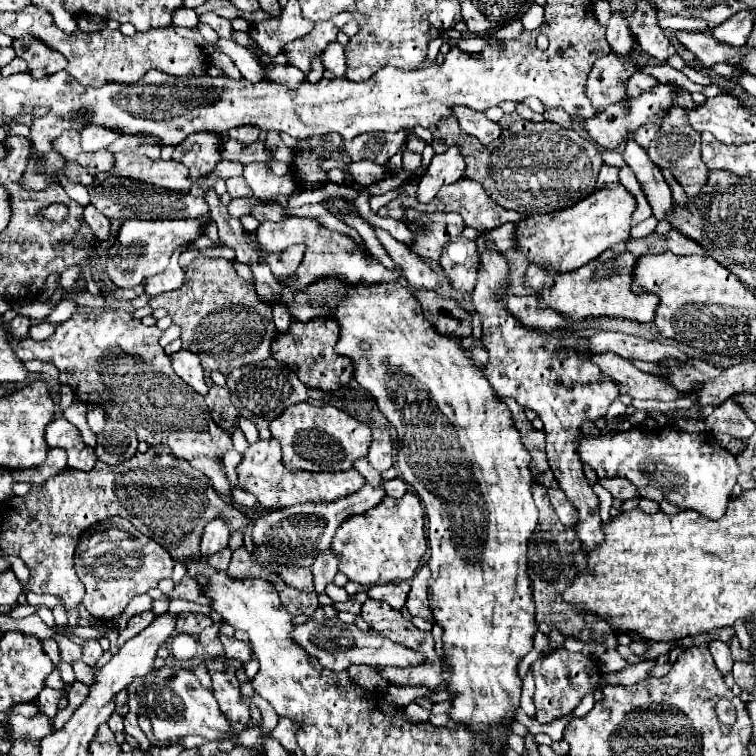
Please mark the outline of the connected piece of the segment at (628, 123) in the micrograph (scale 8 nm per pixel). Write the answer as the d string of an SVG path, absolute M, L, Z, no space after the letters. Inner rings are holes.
M660 83L660 85L652 87L650 91L644 91L638 99L632 99L628 109L624 109L624 103L612 105L612 109L608 109L608 113L600 113L590 119L584 119L582 125L590 133L590 137L598 143L600 149L618 149L620 143L626 141L628 133L634 133L642 123L648 123L648 121L654 123L658 119L664 119L672 105L672 99L674 99L674 91L668 85Z

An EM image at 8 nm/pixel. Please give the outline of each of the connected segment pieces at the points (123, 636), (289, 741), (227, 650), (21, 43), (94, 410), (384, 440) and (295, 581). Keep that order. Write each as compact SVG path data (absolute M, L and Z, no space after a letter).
M140 613L140 615L134 615L131 617L127 623L124 631L119 632L118 639L118 647L126 641L126 639L130 639L136 636L144 627L148 627L150 625L150 621L154 619L154 615L152 613Z
M278 719L278 725L274 727L274 731L270 733L276 741L280 741L280 745L284 745L284 749L288 749L290 753L294 753L298 749L296 743L296 733L298 733L298 725L290 719Z
M220 635L220 643L224 647L224 655L226 659L236 659L240 663L246 663L252 659L252 651L246 643L238 641L236 637L226 637L226 635Z
M22 37L22 39L14 41L12 47L16 51L16 57L20 57L28 63L28 73L34 79L40 79L48 73L62 71L66 67L66 61L64 61L64 57L60 57L60 53L48 49L48 45L44 45L42 41L36 41L32 37Z
M96 405L88 407L88 425L94 431L94 435L102 433L102 429L106 425L106 415L104 415L104 411L100 407L96 407Z
M374 429L372 431L372 445L368 451L368 463L376 471L386 471L392 467L392 457L394 457L394 443L392 437L386 429Z
M278 567L278 575L284 579L286 585L312 593L314 591L313 575L310 569L280 569Z

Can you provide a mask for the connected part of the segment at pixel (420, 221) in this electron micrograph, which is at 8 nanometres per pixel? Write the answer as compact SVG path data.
M416 209L406 211L406 223L416 223L424 229L424 233L414 233L412 249L422 259L438 259L448 237L456 237L464 229L464 221L456 213L420 213Z

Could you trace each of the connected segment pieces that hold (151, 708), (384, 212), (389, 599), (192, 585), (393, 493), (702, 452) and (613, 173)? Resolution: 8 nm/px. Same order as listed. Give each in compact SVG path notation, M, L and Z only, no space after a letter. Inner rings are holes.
M168 666L160 669L152 669L144 677L136 677L128 687L128 709L136 715L144 715L152 721L154 737L156 739L174 739L174 737L184 737L184 735L200 735L208 741L222 741L222 739L232 739L234 745L238 745L236 735L226 735L230 729L228 717L220 711L218 701L210 691L206 691L196 675L188 669L182 667ZM150 687L150 695L136 695L140 689Z
M404 193L396 199L396 201L392 201L390 205L386 205L386 207L382 207L380 209L380 215L382 217L394 217L394 219L402 219L402 207L404 207Z
M400 581L392 585L374 585L372 589L368 589L368 597L384 601L394 609L402 609L406 603L408 591L410 591L410 581Z
M184 575L180 585L174 587L170 597L172 599L188 599L188 601L194 601L200 605L210 605L210 599L206 599L204 593L200 593L200 591L204 591L202 585L198 585L198 581L192 581L190 575Z
M400 477L384 481L383 486L386 489L386 493L391 497L402 497L406 493L406 483Z
M670 425L658 427L632 427L630 431L618 435L584 435L576 439L578 457L584 465L590 465L596 475L602 477L624 477L640 489L640 497L654 501L670 501L680 509L694 509L708 519L720 519L726 511L726 503L732 497L732 487L736 485L738 467L736 457L724 449L712 433L686 433Z
M602 165L600 169L600 175L598 175L598 181L596 181L596 187L606 187L606 185L618 185L620 179L618 179L618 167L608 167L608 165Z

